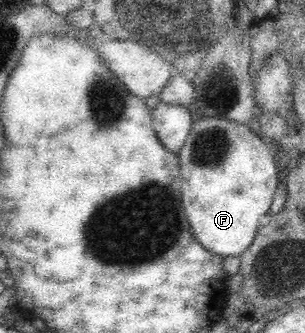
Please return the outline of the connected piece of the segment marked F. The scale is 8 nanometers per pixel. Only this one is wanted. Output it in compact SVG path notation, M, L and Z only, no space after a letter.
M213 117L193 121L191 133L178 154L180 175L183 179L183 207L195 240L213 256L222 259L239 256L253 244L260 228L259 219L269 211L275 190L281 182L282 174L276 167L277 158L273 158L272 153L273 151L261 141L261 137L247 125Z

